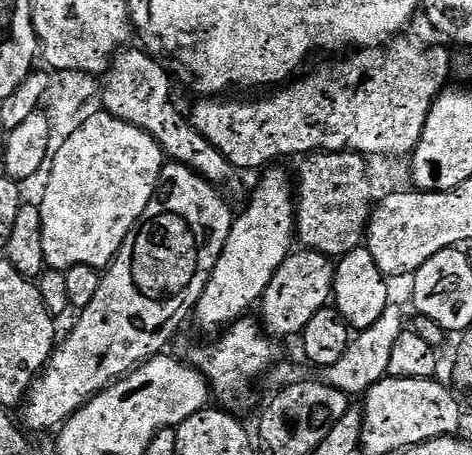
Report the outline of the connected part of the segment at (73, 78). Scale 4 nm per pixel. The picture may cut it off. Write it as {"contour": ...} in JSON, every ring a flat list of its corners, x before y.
{"contour":[[57,71,51,76,49,88,44,98,44,112,49,119,49,142,46,152,46,159,42,162,40,171,27,180,19,182,21,189,21,201,25,206,41,207,48,187,48,177,51,175,52,161,60,153,65,142,72,137,84,125,89,118,101,112,99,101,100,89,95,76,86,74,83,71]]}

